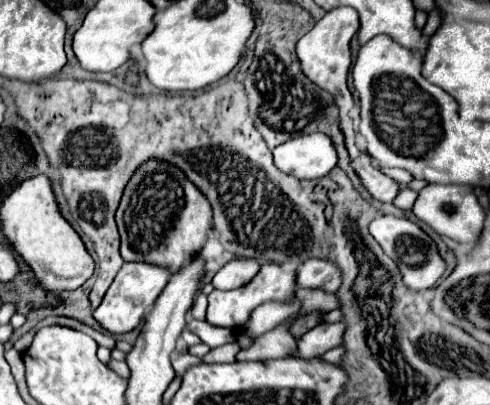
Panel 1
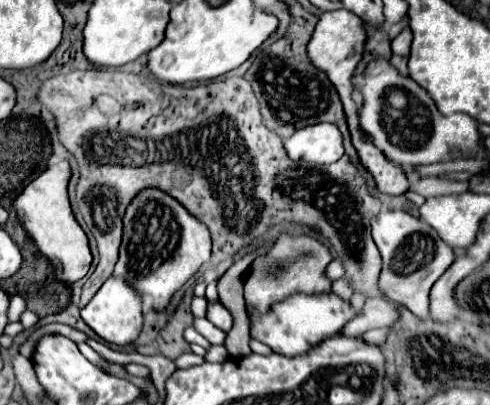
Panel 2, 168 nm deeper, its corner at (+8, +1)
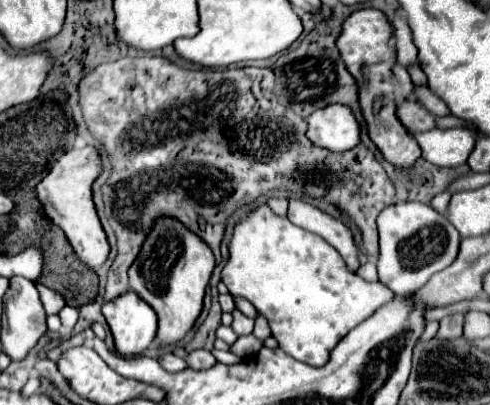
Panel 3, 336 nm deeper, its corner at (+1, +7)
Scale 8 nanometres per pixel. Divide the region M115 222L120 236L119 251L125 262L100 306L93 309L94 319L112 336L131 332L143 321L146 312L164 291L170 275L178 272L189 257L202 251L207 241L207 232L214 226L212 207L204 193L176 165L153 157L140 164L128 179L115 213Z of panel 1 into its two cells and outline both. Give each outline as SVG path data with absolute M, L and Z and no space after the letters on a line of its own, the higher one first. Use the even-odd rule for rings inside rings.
M153 157L140 164L128 179L115 213L115 222L120 236L119 251L125 262L141 261L166 267L171 274L178 272L189 257L202 251L207 232L214 226L212 207L204 193L176 165Z
M123 262L122 267L106 291L102 303L93 309L94 319L107 334L118 335L131 332L144 319L146 312L156 303L170 279L169 268L144 262Z

